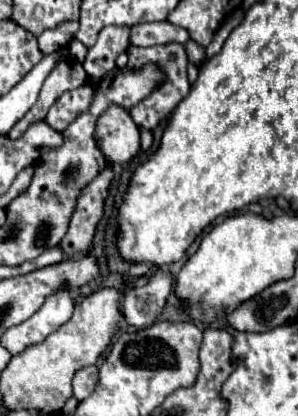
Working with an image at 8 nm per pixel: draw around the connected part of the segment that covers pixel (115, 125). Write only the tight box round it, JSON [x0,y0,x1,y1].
[95,105,139,163]

